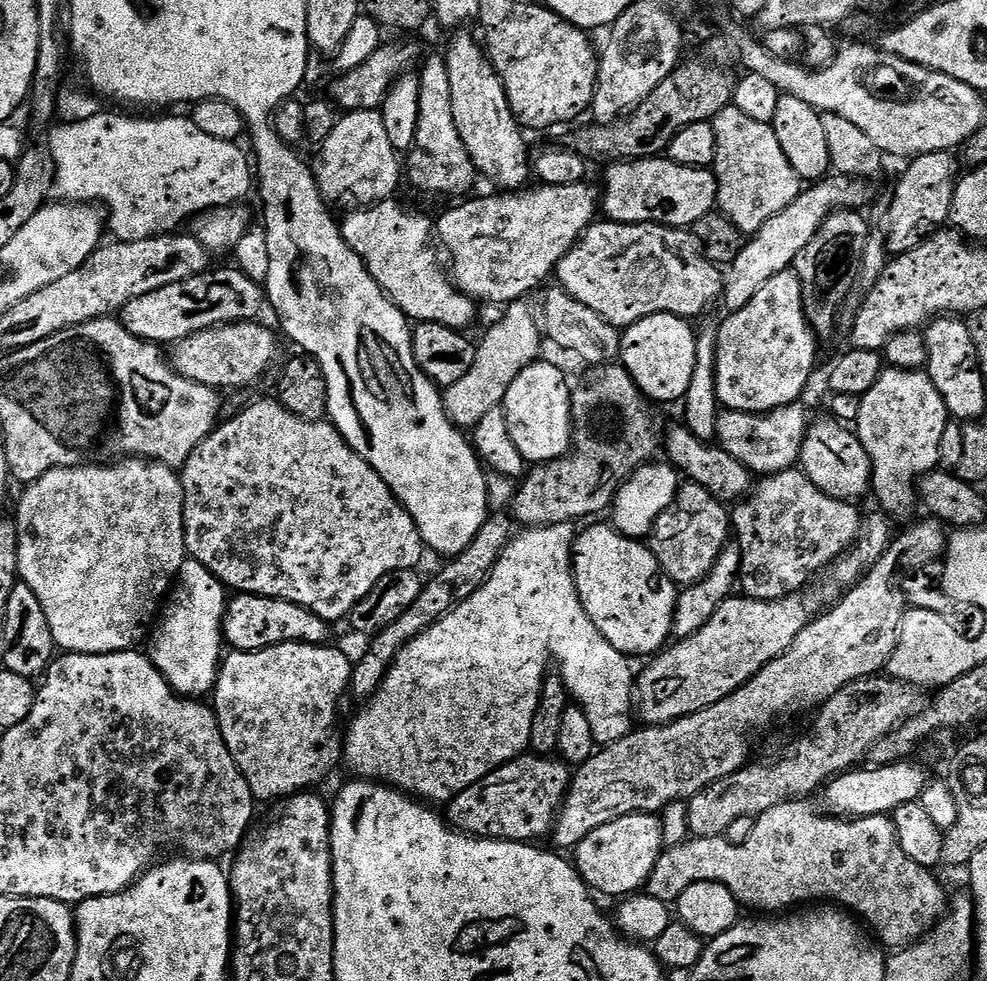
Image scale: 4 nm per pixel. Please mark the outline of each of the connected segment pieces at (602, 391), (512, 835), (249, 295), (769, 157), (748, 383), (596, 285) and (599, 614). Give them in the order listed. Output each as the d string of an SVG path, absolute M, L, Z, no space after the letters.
M613 362L611 364L598 364L587 369L588 373L584 376L584 381L580 385L572 388L572 431L574 433L574 447L568 451L562 458L551 460L549 464L537 464L519 481L518 487L514 492L514 503L511 505L512 512L521 520L524 526L543 526L545 524L572 524L580 520L583 516L592 516L588 518L596 518L599 512L607 513L612 507L612 501L616 499L616 491L618 491L636 471L649 463L653 459L652 456L658 452L658 440L656 444L656 424L652 421L652 416L648 413L649 405L646 403L645 397L640 391L640 387L632 381L632 376L624 369L623 363Z
M521 754L447 801L447 823L457 832L481 840L539 841L539 836L551 833L572 777L569 765L559 758Z
M236 266L215 268L198 274L194 278L174 282L174 286L162 286L162 290L142 294L142 298L134 298L130 302L126 302L126 306L118 313L120 324L126 326L126 330L130 330L130 334L134 334L138 338L150 340L161 346L171 346L177 340L186 338L190 334L198 334L198 330L210 330L219 324L241 324L244 320L255 321L259 317L256 315L266 308L265 289L240 272Z
M735 106L723 108L714 121L716 125L716 203L722 206L727 220L732 220L741 233L751 234L764 225L765 220L774 218L798 194L798 177L794 174L794 166L788 164L786 154L778 146L778 138L772 133L771 124L756 124L754 118L746 118L742 110Z
M795 271L774 274L746 306L725 315L716 350L716 392L724 408L770 412L801 399L816 364L818 337L808 325Z
M593 223L580 240L562 258L554 273L559 287L569 292L582 306L590 306L594 314L602 314L621 330L650 314L669 312L675 316L693 318L700 316L724 294L724 276L717 265L704 257L691 231L667 228L665 224Z
M592 522L572 547L572 573L582 606L602 638L623 656L651 658L669 643L676 622L678 585L664 573L651 547L624 536L611 523Z

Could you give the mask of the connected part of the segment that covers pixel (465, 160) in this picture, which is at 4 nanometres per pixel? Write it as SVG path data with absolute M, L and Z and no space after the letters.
M443 55L440 56L432 56L428 61L425 59L423 61L422 67L419 69L418 75L420 78L420 89L418 90L418 110L419 110L419 120L418 120L418 130L416 131L416 141L414 142L414 146L412 147L411 152L407 153L406 156L406 180L413 184L414 187L417 188L418 191L421 192L424 196L460 196L456 198L464 198L469 195L468 192L472 188L472 183L475 180L478 180L478 173L476 167L472 165L472 159L470 158L470 154L466 150L466 146L462 142L462 134L458 134L458 126L454 126L454 106L450 106L450 74L448 73L448 61L445 59Z

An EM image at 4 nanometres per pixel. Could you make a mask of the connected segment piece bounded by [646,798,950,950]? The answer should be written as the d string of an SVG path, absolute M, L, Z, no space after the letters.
M804 798L787 800L774 806L774 810L766 810L756 817L754 834L741 844L732 844L724 836L697 836L684 844L665 848L648 879L647 895L671 905L694 882L718 882L734 894L741 906L757 908L760 914L780 914L813 902L831 902L859 917L885 949L899 950L920 943L935 928L950 903L949 893L944 893L943 886L936 881L937 873L906 858L906 850L902 850L896 827L888 816L837 818L816 812L815 806L808 803L812 802Z

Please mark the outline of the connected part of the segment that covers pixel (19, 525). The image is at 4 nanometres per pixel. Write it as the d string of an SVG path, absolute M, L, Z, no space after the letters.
M120 458L115 462L89 462L77 468L55 468L42 478L27 485L20 496L20 505L16 508L14 519L18 534L18 566L19 579L42 602L42 610L46 610L46 622L50 622L50 634L54 634L57 649L65 653L81 652L82 654L110 654L111 652L127 652L135 649L140 639L149 635L174 581L180 575L180 568L186 559L184 546L184 487L180 485L177 469L167 468L159 460L143 458Z

